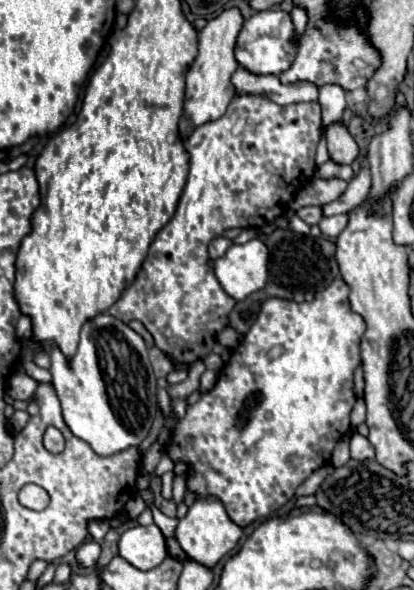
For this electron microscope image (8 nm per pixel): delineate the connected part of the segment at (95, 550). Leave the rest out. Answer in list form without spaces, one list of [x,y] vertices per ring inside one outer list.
[[[86,542],[76,552],[76,558],[78,558],[80,566],[84,566],[84,568],[94,568],[98,556],[100,556],[100,546],[96,542]]]

